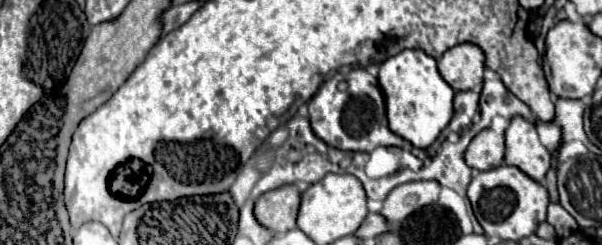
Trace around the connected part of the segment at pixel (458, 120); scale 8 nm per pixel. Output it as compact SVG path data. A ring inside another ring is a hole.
M457 91L455 93L455 115L453 115L453 123L447 127L449 131L459 133L461 129L465 129L467 125L471 125L473 115L479 112L480 93L475 91Z

